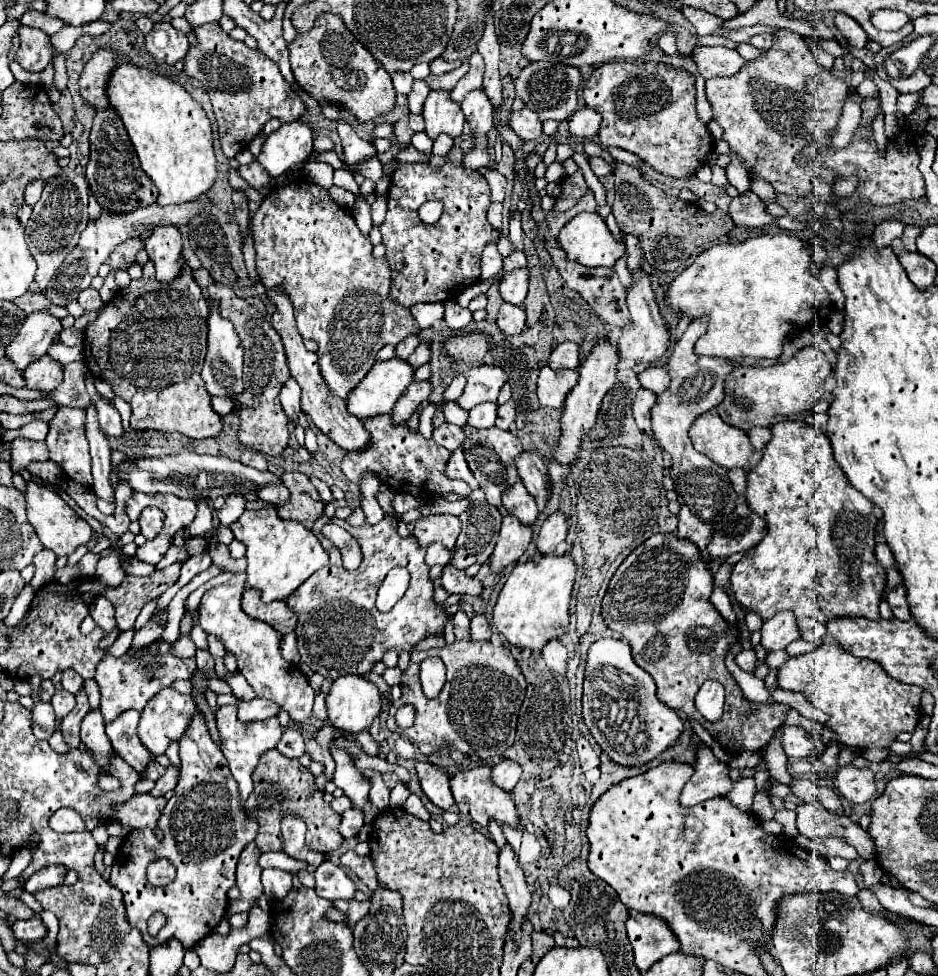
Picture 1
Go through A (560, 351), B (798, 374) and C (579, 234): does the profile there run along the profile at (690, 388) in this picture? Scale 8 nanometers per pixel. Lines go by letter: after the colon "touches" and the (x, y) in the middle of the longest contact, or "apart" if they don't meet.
A: apart
B: touches (725, 387)
C: apart

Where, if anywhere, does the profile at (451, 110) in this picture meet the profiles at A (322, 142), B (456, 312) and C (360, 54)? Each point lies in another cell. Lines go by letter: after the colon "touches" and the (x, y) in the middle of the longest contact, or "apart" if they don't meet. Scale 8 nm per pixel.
A: apart
B: apart
C: apart

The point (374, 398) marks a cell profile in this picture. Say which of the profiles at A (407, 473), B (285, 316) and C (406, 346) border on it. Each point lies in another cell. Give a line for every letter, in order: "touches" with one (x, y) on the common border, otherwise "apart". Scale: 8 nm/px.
A: touches (376, 415)
B: touches (349, 411)
C: touches (400, 357)

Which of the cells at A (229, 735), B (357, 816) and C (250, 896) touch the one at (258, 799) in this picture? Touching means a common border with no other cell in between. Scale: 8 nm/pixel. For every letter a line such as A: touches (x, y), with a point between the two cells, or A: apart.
A: touches (252, 773)
B: touches (339, 828)
C: touches (257, 846)

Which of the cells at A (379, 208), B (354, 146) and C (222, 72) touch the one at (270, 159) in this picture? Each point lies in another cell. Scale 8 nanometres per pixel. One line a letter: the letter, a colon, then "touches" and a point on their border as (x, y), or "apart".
A: apart
B: apart
C: touches (290, 121)

